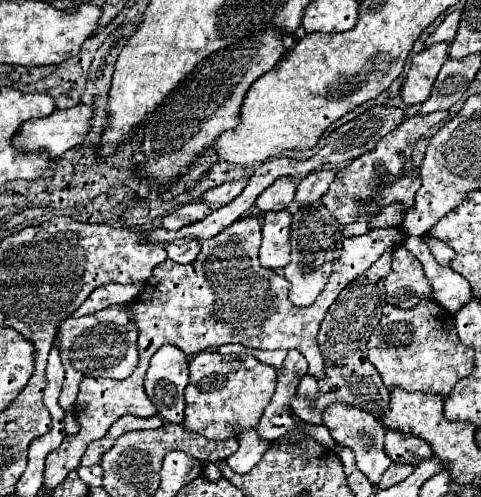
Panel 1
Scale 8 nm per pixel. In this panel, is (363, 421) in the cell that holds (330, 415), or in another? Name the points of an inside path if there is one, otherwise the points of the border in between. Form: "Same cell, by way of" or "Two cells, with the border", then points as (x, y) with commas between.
Same cell, by way of (345, 423)

